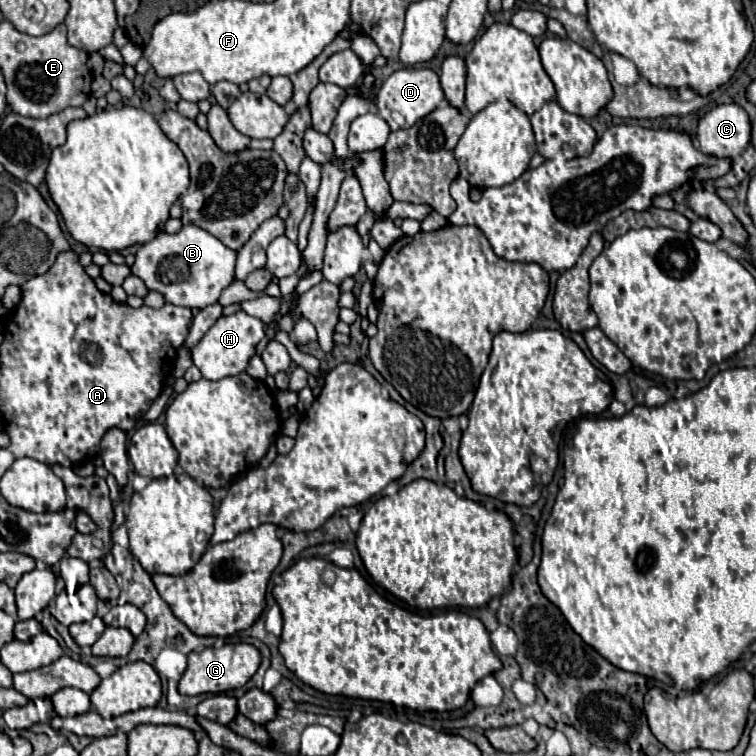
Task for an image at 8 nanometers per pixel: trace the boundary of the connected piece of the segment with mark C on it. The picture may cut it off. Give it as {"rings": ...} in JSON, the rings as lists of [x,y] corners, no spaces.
{"rings":[[[718,105],[698,123],[698,147],[702,153],[736,159],[750,145],[750,117],[736,105]]]}

